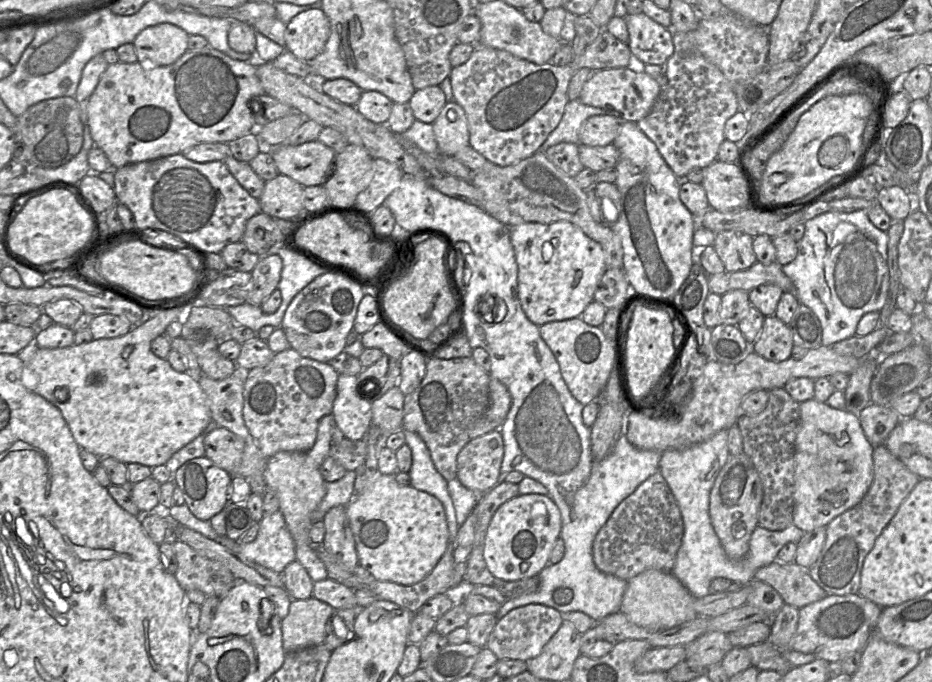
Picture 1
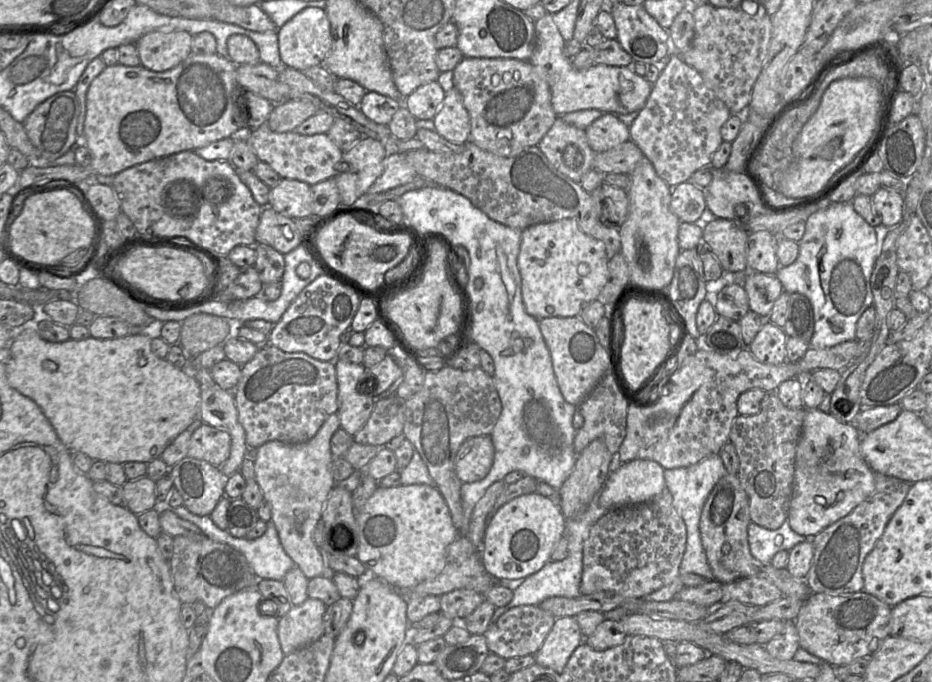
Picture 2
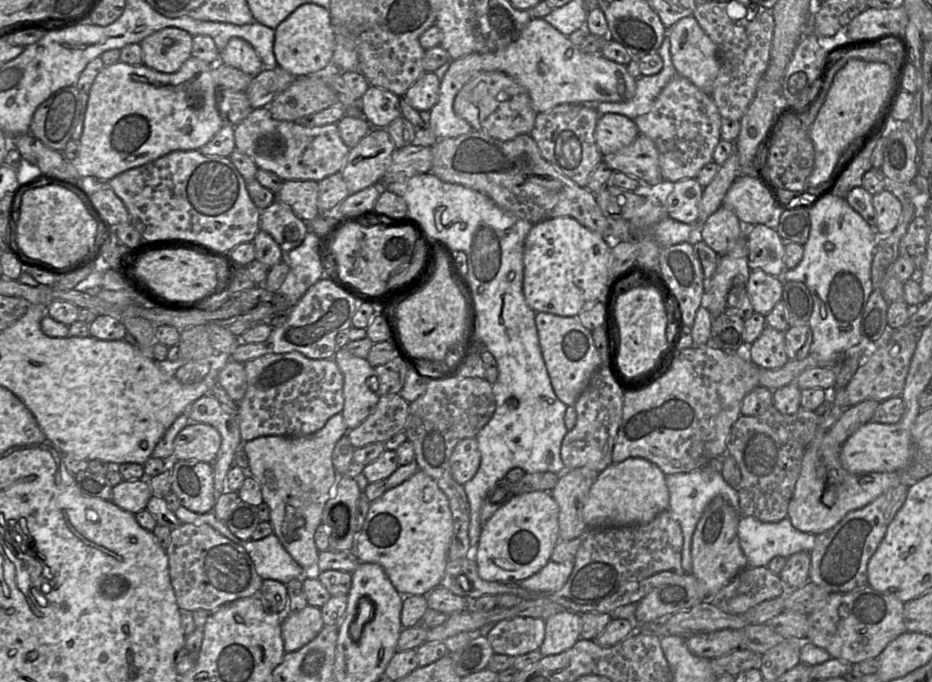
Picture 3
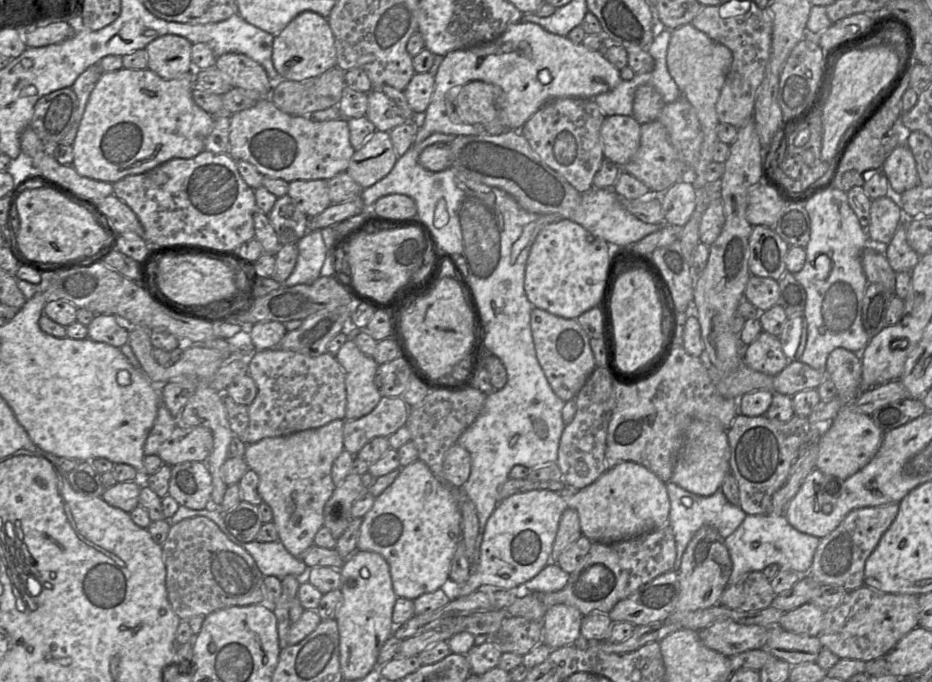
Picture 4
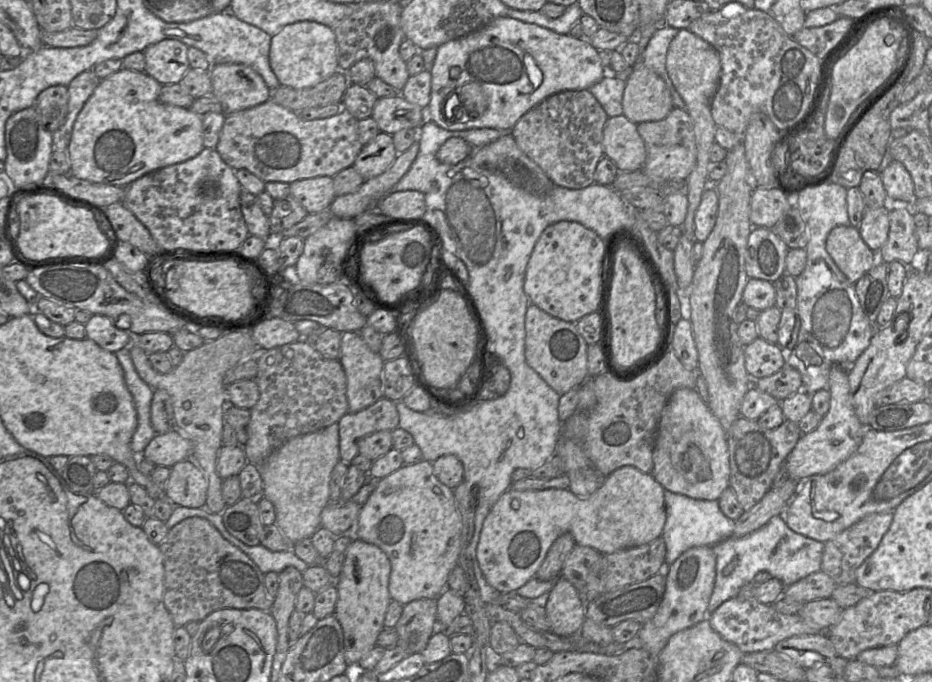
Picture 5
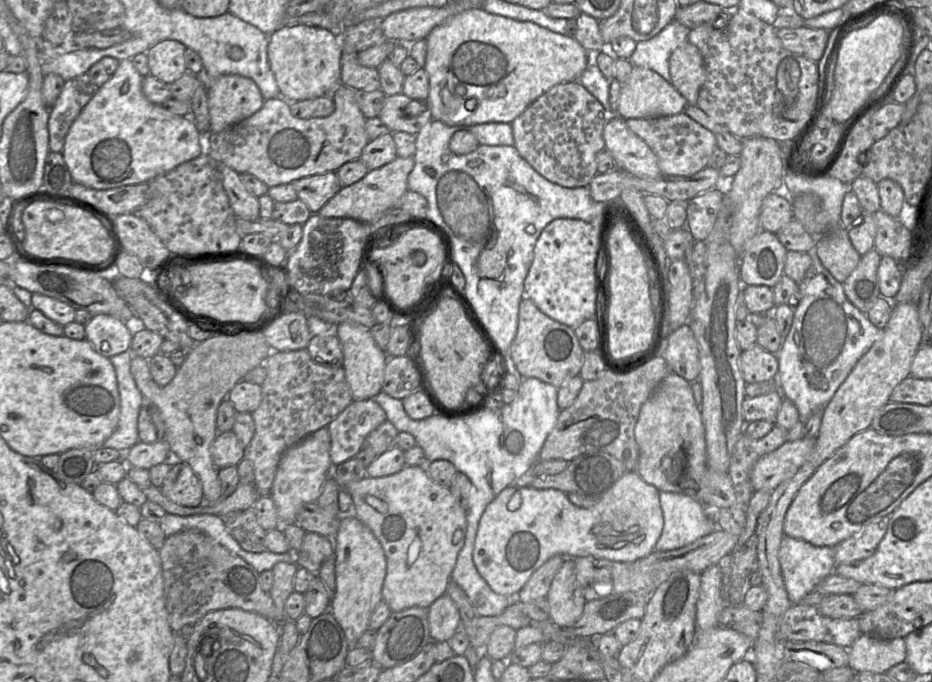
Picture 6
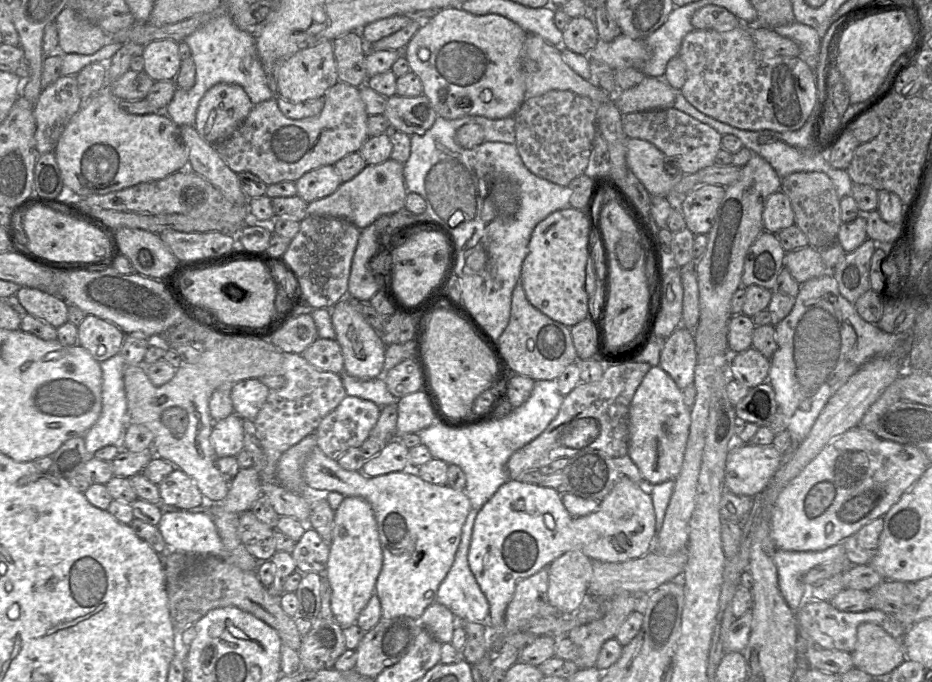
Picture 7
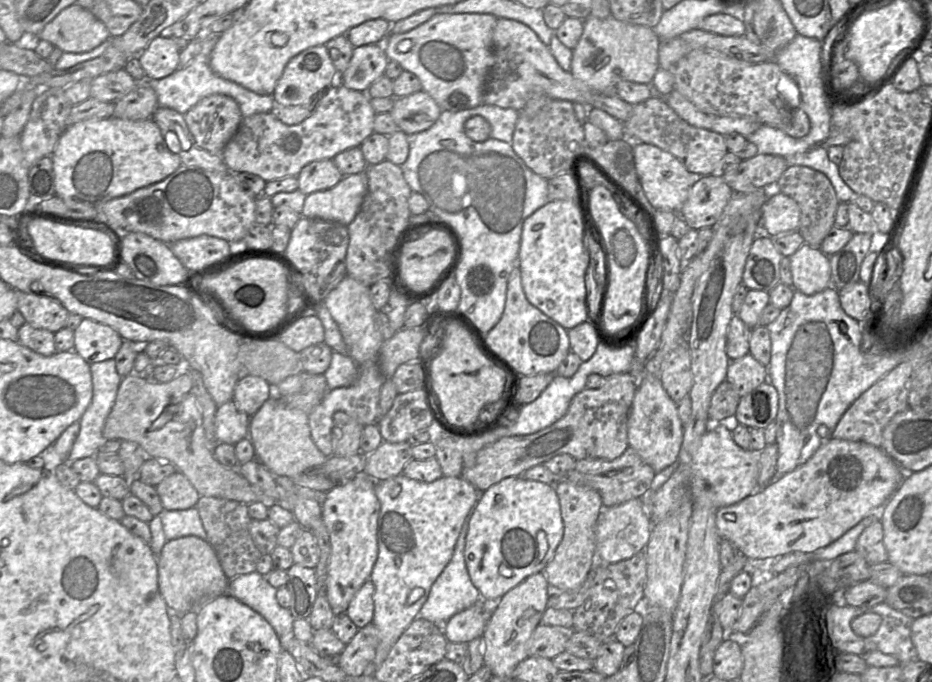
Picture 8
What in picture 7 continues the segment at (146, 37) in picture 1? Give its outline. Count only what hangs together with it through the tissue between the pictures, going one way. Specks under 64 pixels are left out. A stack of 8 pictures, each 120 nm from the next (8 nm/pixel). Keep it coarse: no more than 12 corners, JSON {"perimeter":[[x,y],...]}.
{"perimeter":[[152,41],[141,55],[155,82],[176,78],[182,62],[178,42]]}

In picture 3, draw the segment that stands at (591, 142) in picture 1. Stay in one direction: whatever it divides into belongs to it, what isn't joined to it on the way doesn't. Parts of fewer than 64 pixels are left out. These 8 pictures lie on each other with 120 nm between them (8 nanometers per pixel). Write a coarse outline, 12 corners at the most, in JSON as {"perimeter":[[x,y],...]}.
{"perimeter":[[600,115],[594,131],[603,156],[629,146],[638,135],[633,120]]}

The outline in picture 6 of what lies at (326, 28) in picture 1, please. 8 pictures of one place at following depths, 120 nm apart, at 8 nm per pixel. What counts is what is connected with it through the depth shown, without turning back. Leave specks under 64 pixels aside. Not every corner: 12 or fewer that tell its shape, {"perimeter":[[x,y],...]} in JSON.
{"perimeter":[[291,23],[268,61],[289,102],[341,83],[337,31]]}

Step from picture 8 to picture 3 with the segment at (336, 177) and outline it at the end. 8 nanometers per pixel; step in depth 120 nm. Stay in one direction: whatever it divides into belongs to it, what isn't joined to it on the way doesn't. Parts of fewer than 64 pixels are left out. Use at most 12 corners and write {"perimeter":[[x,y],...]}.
{"perimeter":[[285,181],[276,199],[307,223],[320,215],[319,181]]}

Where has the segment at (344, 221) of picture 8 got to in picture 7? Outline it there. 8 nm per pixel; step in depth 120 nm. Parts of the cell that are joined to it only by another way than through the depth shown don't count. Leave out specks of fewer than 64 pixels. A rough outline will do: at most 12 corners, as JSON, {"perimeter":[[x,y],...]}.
{"perimeter":[[404,164],[367,165],[308,216],[364,229],[405,207]]}

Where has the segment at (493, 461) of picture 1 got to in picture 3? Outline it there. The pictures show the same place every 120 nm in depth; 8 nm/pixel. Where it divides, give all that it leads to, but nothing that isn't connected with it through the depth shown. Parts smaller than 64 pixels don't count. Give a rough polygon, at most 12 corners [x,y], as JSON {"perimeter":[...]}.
{"perimeter":[[475,437],[456,444],[449,459],[453,479],[464,485],[481,460]]}

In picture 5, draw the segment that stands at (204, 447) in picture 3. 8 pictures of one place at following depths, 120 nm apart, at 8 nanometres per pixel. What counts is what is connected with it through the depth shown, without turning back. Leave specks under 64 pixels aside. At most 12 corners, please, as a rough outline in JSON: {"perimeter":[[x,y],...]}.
{"perimeter":[[176,430],[156,435],[143,456],[173,467],[192,456],[192,443]]}

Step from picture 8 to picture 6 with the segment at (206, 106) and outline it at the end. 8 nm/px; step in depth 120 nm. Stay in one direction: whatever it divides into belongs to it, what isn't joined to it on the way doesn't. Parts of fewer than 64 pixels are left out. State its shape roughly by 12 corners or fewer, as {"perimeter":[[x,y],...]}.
{"perimeter":[[223,75],[206,84],[209,133],[264,104],[250,78]]}

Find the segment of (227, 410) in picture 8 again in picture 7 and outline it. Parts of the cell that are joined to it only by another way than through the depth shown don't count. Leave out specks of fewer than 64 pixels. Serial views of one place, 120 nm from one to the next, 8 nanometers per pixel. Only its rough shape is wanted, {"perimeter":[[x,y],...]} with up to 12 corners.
{"perimeter":[[235,412],[214,421],[216,457],[244,449],[243,419]]}

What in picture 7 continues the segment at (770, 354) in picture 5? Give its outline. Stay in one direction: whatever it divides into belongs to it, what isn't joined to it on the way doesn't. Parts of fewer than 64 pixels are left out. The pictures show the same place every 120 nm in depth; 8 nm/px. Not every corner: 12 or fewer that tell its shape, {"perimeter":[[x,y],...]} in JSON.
{"perimeter":[[753,347],[729,359],[731,379],[766,382],[770,359]]}

